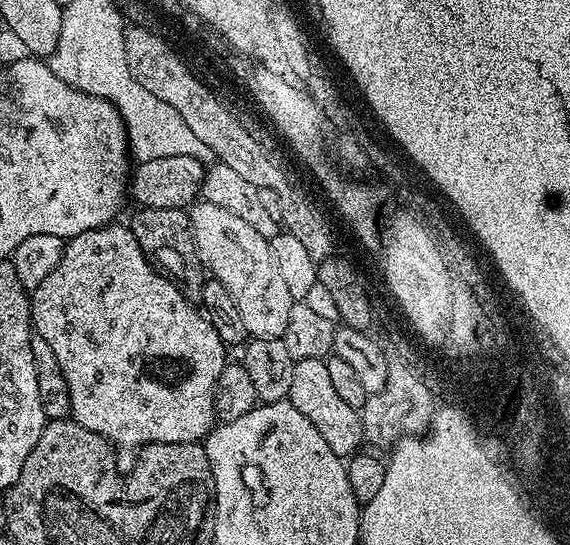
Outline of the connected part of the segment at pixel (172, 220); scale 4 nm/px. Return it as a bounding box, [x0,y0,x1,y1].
[129,207,205,298]

